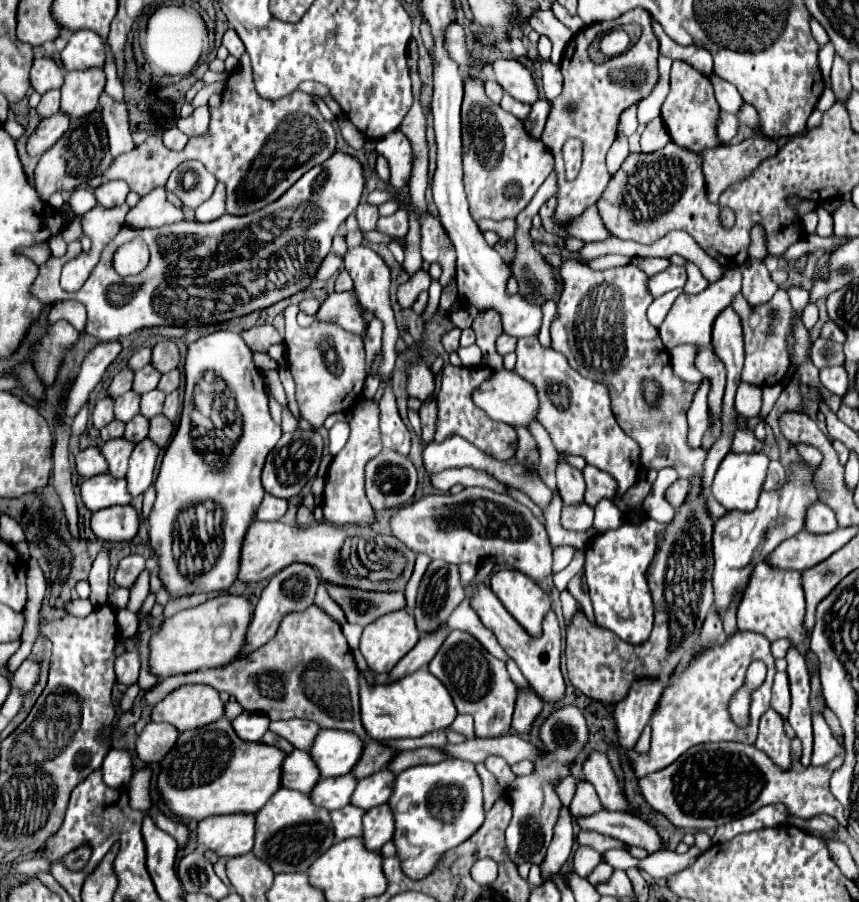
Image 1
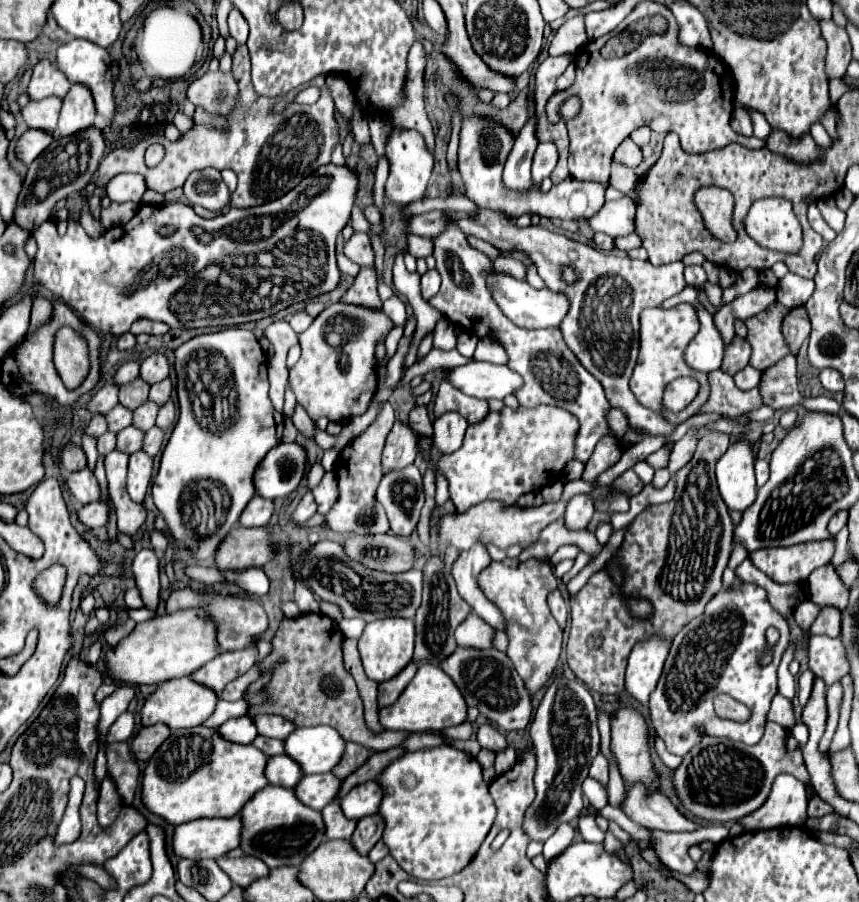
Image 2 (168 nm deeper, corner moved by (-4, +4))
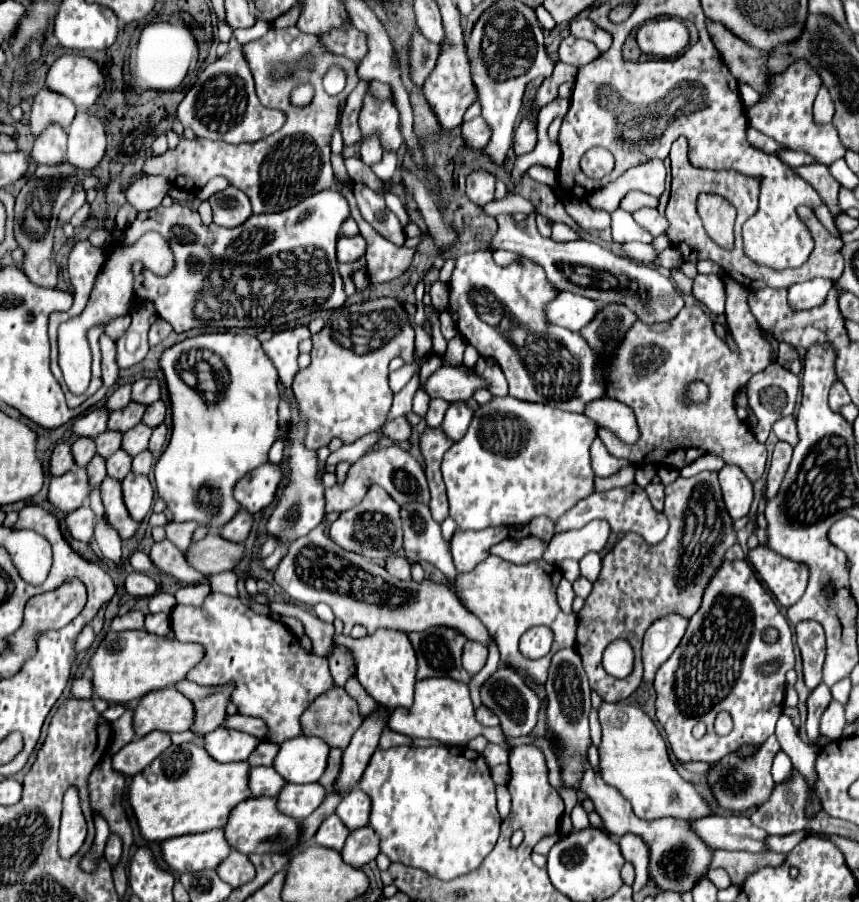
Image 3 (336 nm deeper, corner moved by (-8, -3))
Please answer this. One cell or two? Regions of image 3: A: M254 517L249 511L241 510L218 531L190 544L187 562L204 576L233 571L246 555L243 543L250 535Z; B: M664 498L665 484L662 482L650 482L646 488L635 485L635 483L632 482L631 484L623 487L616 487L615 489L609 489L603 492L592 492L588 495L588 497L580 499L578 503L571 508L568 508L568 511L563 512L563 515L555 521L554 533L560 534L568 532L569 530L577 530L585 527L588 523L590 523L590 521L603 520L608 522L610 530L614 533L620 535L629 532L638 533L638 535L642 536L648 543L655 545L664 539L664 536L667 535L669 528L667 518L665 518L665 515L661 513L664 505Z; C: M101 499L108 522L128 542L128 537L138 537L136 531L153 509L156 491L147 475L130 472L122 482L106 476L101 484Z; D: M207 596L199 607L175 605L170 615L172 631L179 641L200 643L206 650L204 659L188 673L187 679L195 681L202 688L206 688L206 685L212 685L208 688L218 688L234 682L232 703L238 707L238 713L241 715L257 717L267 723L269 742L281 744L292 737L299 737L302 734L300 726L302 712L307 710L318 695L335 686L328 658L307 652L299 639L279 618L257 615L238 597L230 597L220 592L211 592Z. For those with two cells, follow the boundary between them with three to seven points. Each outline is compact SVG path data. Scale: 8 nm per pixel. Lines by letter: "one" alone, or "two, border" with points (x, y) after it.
A: two, border (218, 531), (229, 540), (242, 543)
B: two, border (645, 488), (644, 490), (651, 506), (660, 512)
C: two, border (121, 482), (123, 502), (127, 511), (136, 520), (141, 521)
D: one

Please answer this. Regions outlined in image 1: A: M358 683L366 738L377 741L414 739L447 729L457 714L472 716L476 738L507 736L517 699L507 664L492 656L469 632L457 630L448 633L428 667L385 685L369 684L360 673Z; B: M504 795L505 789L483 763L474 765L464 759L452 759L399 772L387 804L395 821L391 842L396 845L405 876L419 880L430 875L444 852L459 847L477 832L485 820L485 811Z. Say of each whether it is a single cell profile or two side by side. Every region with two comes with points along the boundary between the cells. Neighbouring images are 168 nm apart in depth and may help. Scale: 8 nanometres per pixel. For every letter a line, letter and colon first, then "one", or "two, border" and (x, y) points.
A: two, border (428, 667), (427, 669), (441, 681), (447, 690), (457, 713)
B: two, border (475, 765), (474, 769), (482, 785), (482, 807), (484, 811)

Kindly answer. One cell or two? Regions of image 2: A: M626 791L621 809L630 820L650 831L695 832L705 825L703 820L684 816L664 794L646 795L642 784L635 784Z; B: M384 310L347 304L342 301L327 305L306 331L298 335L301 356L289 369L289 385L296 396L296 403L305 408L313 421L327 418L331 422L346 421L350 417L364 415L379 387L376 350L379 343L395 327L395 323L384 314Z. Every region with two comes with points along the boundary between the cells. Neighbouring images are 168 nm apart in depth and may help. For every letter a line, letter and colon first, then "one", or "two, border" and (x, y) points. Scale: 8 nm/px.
A: one
B: one

